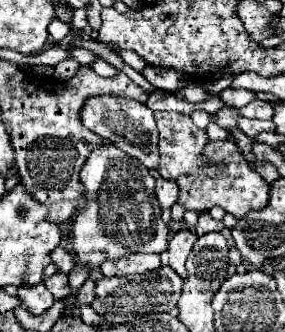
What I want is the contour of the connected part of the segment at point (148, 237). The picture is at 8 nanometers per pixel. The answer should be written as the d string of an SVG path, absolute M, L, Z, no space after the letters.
M102 141L98 151L90 153L90 159L80 171L80 181L86 187L86 209L72 219L72 253L80 265L100 267L106 259L128 257L134 253L162 253L166 251L170 229L162 221L160 205L154 193L154 179L150 171L134 157L120 151L110 141Z

